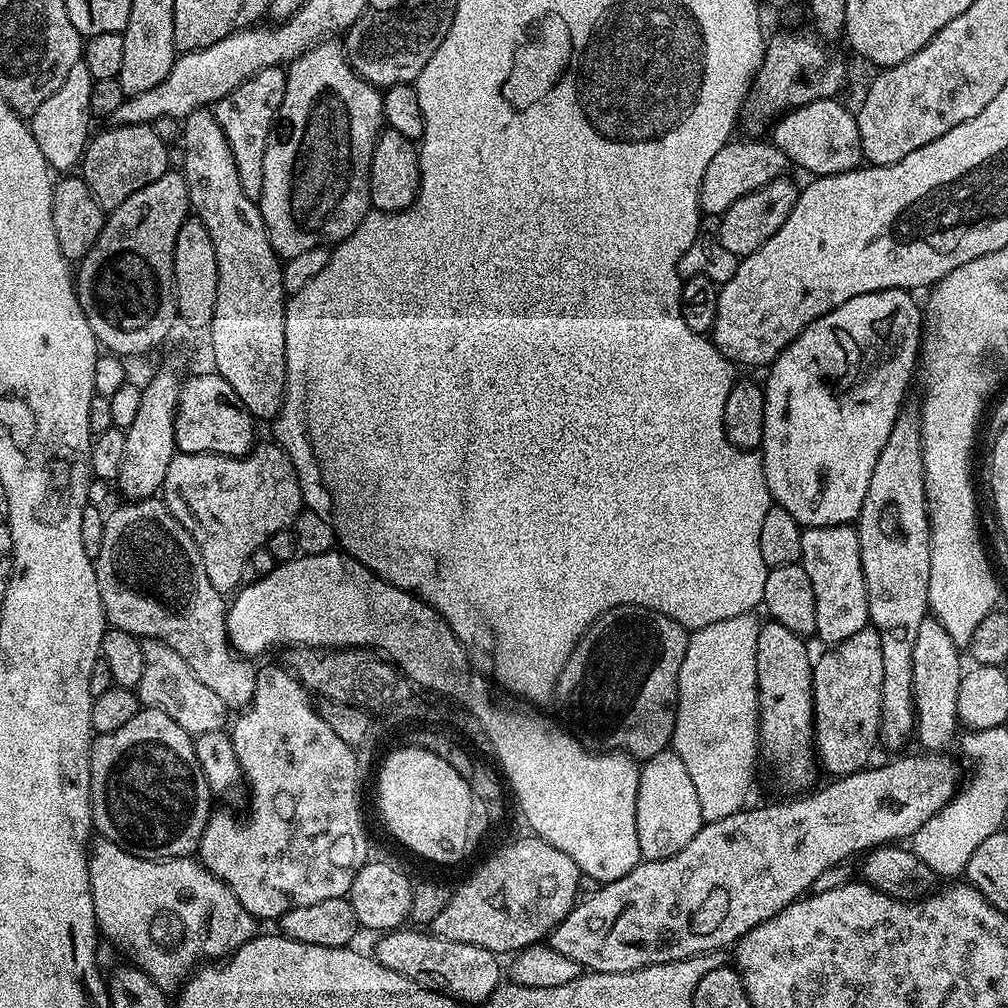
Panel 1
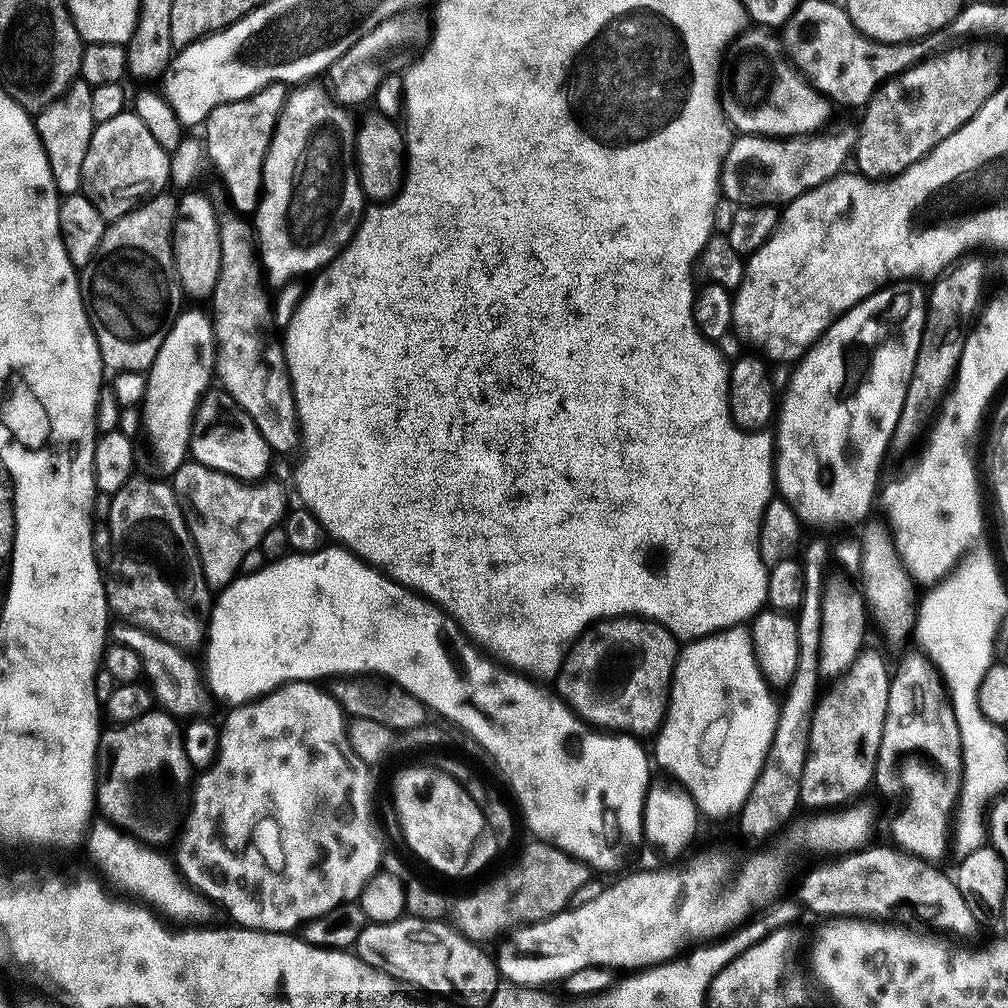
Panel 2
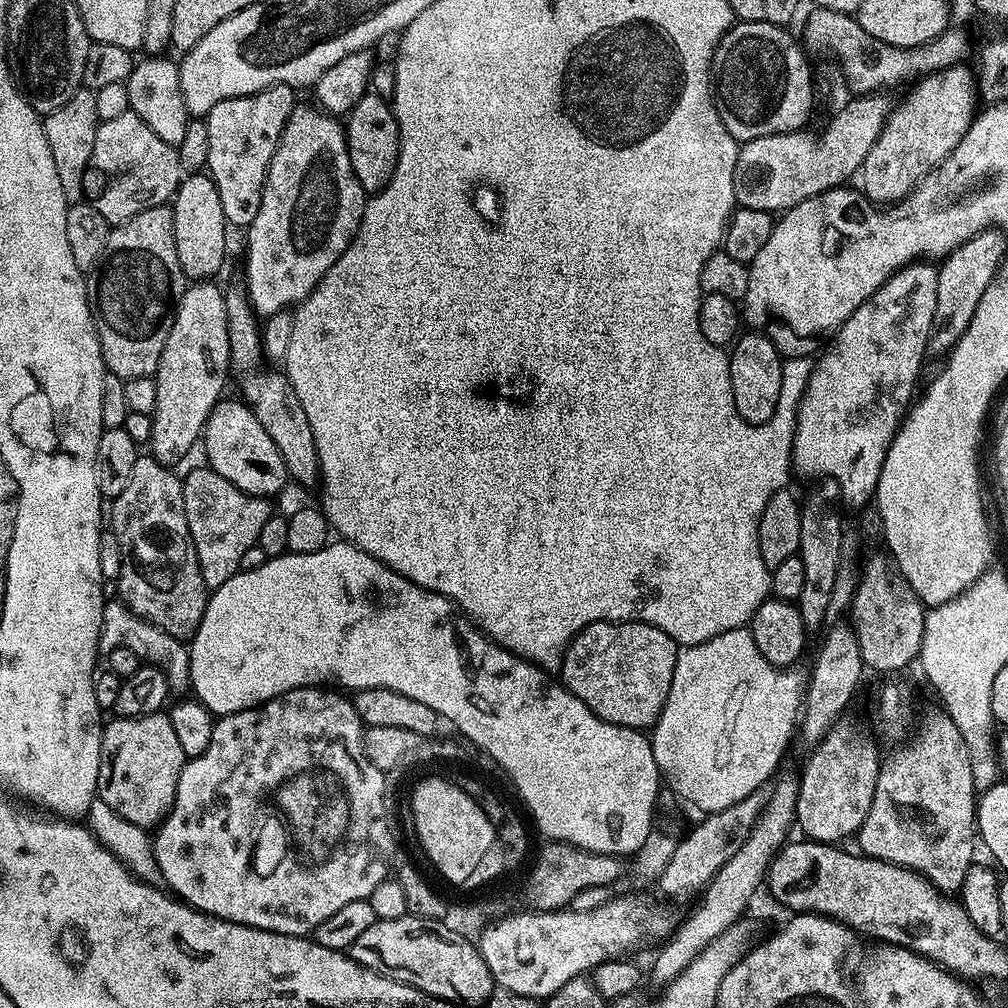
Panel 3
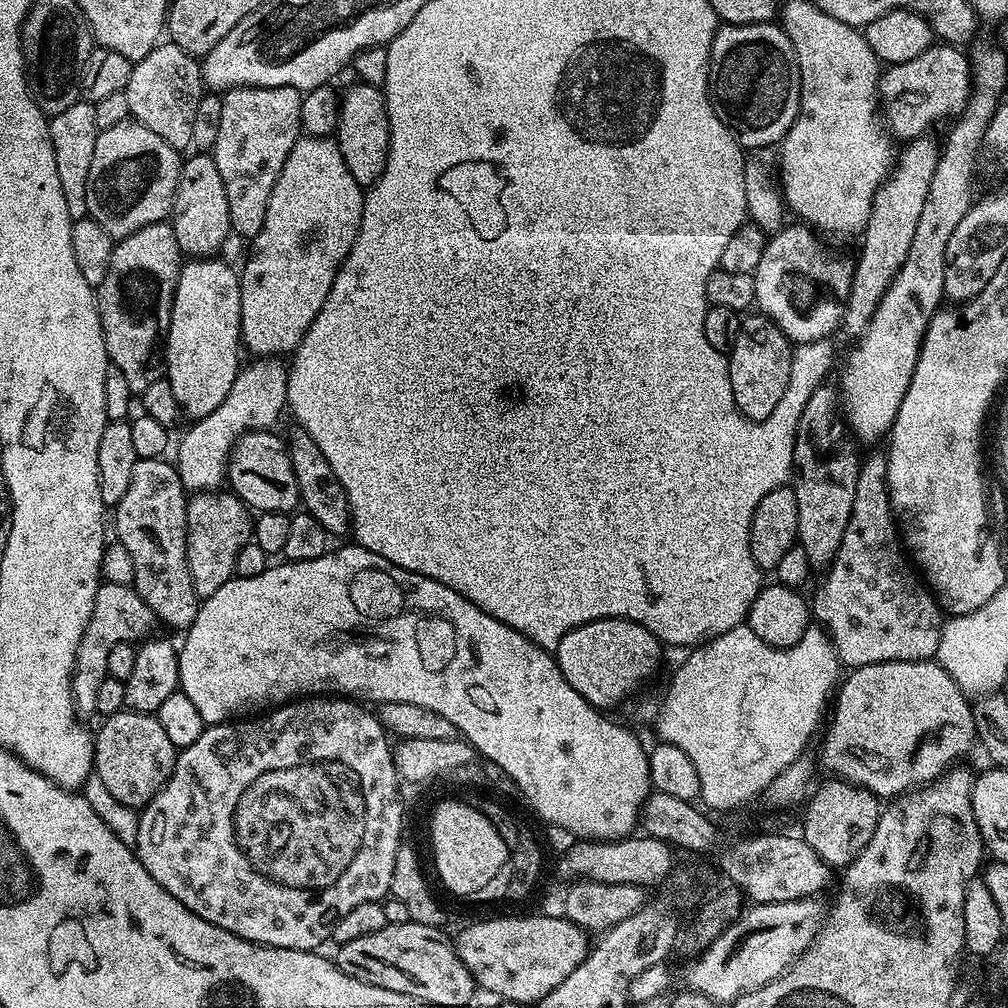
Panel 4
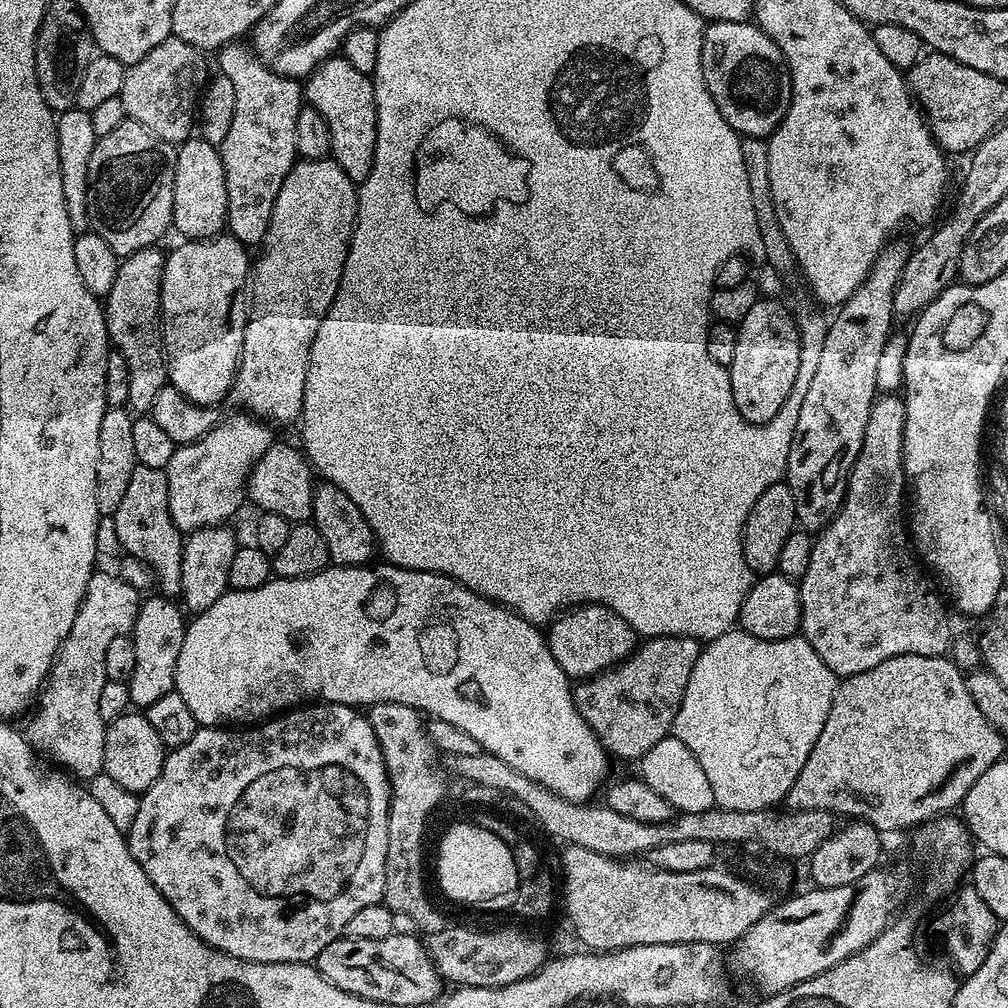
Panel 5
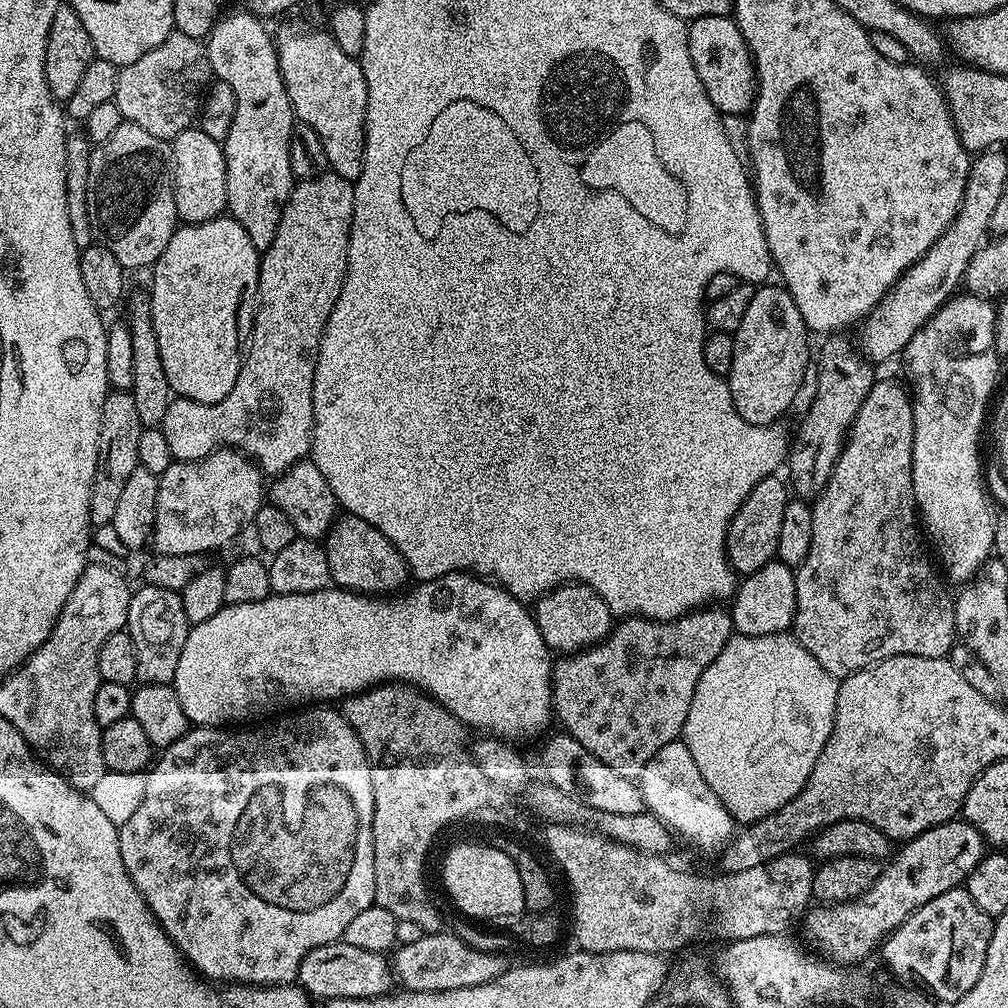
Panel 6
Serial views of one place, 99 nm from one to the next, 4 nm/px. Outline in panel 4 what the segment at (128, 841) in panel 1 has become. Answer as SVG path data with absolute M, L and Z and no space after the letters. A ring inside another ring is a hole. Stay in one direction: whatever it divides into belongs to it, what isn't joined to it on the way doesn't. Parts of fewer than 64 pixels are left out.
M121 710L103 717L102 723L94 732L94 774L122 806L142 810L168 783L178 750L162 730L162 722L147 712Z

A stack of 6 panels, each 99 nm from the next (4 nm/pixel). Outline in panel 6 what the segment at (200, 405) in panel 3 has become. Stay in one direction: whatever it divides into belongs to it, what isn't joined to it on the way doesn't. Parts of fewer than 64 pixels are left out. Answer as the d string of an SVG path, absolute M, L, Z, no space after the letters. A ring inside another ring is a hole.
M225 214L215 216L214 219L201 224L181 223L170 238L170 242L166 242L166 250L162 250L162 254L152 265L150 269L150 275L152 275L150 299L152 301L152 321L158 338L158 354L162 354L162 366L166 369L166 378L177 397L203 404L217 404L222 402L222 398L226 398L226 394L230 394L230 390L234 390L234 382L238 382L240 368L244 365L246 345L252 339L252 321L256 319L260 257L261 253L257 252L254 242L250 242L250 234L246 234L246 230L242 230L242 226L231 214Z

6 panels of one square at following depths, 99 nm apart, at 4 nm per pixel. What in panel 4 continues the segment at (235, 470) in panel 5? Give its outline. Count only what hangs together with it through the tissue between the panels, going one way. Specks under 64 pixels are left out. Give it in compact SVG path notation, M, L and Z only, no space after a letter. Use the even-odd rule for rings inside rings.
M257 357L236 373L230 394L222 398L218 410L195 421L192 429L180 440L174 463L180 481L189 493L211 492L225 483L228 474L228 458L240 437L247 432L275 429L280 415L286 412L288 403L287 365L279 357Z

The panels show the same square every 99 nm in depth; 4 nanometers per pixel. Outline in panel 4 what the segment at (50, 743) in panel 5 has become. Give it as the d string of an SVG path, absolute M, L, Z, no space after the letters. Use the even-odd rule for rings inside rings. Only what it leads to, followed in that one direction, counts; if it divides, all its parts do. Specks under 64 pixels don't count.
M101 583L94 598L94 610L90 614L90 622L80 639L76 665L72 671L72 702L77 713L84 714L90 708L90 698L95 697L98 686L102 686L108 675L106 654L115 644L135 645L145 638L151 637L154 613L146 602L137 594L131 584L118 586L117 584Z

